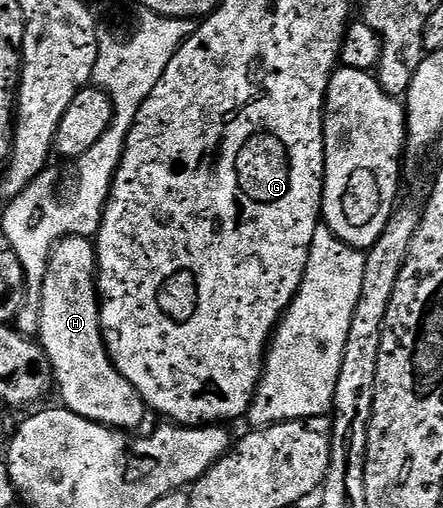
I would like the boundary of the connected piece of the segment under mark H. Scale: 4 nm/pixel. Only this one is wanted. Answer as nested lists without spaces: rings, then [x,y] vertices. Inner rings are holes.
[[[65,235],[52,248],[52,255],[48,259],[48,268],[46,269],[46,277],[42,281],[42,293],[40,294],[40,329],[38,332],[38,342],[44,348],[46,357],[52,366],[52,382],[55,390],[60,390],[59,402],[67,407],[69,411],[78,413],[78,417],[86,417],[95,423],[101,423],[104,427],[114,427],[118,431],[135,432],[135,427],[140,427],[144,423],[144,418],[150,415],[148,406],[142,401],[142,397],[138,393],[138,389],[134,389],[134,385],[130,385],[130,381],[126,381],[126,377],[122,377],[122,373],[118,373],[118,369],[112,363],[112,358],[108,355],[108,350],[104,344],[104,334],[100,328],[100,296],[96,290],[96,249],[91,238],[83,235]]]

